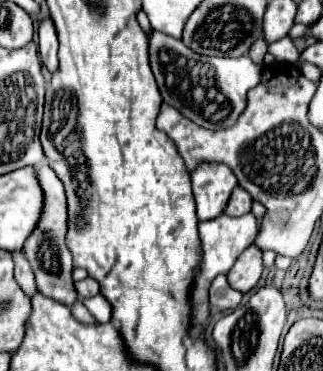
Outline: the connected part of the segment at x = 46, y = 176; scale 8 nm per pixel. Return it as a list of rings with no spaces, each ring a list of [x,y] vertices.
[[[39,165],[37,167],[37,177],[39,177],[41,189],[45,193],[45,205],[43,205],[43,215],[41,215],[41,221],[39,221],[37,229],[31,233],[31,237],[25,243],[25,257],[33,267],[39,293],[71,307],[79,297],[77,297],[77,291],[75,291],[75,281],[71,277],[73,257],[71,257],[71,253],[65,245],[65,233],[67,233],[65,189],[61,185],[61,179],[53,173],[53,169],[49,165]]]

